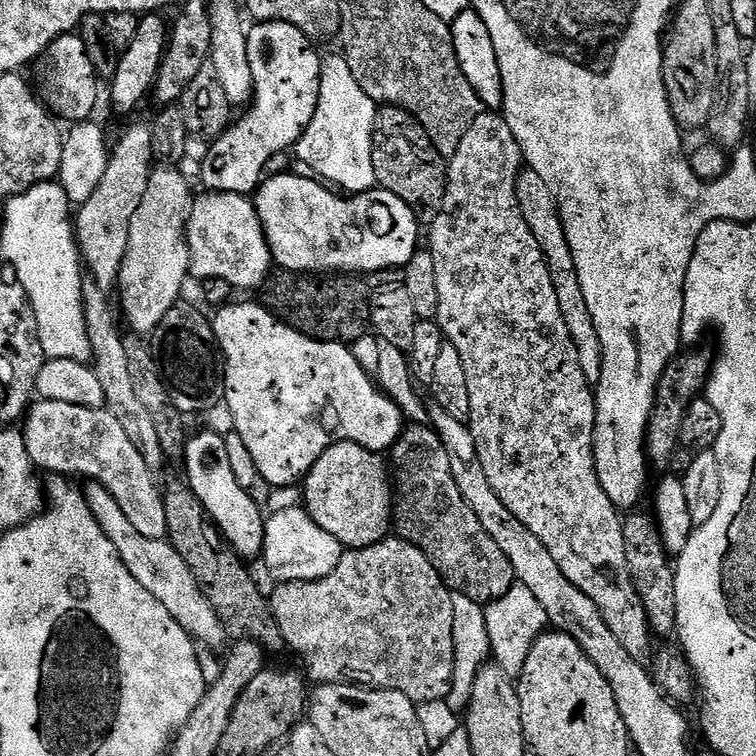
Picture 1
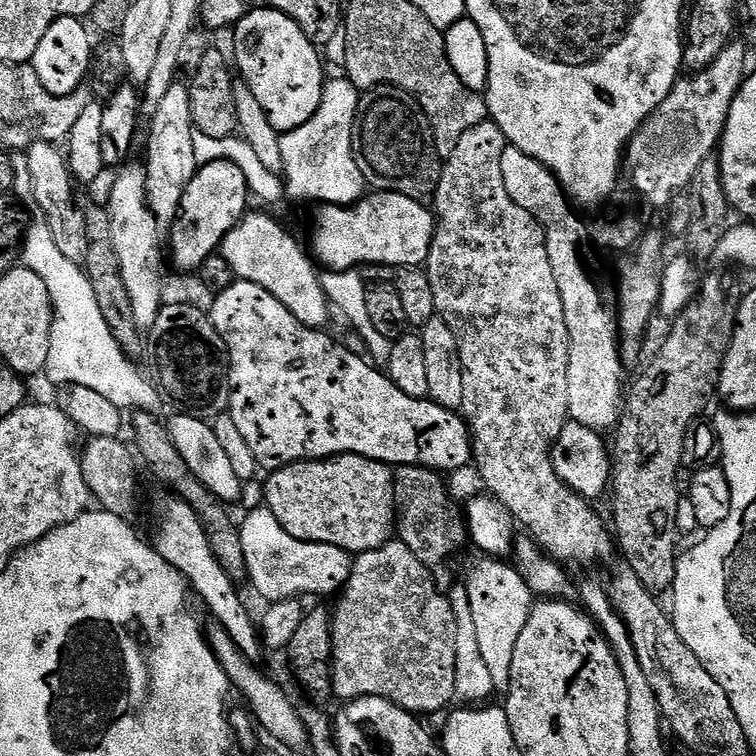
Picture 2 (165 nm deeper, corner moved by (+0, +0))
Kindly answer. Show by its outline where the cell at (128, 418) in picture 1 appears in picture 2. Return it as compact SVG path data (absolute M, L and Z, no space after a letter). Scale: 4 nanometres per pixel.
M38 142L27 149L29 168L33 176L35 205L45 216L54 243L61 253L72 262L83 265L87 258L90 240L87 236L87 224L85 216L78 202L74 200L74 178L69 169L69 163L65 153L58 150L53 144Z

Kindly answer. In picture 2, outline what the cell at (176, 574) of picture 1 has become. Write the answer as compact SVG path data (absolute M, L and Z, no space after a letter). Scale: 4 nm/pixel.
M212 626L207 629L208 644L212 648L212 652L218 658L218 662L222 666L222 670L228 675L229 685L233 689L236 688L245 696L247 707L251 710L259 727L265 732L268 731L274 739L280 744L285 744L288 748L300 752L309 747L308 731L300 717L300 709L292 700L271 680L268 676L263 676L256 669L257 665L253 661L248 660L240 652L236 643L232 641L230 634L219 626Z

